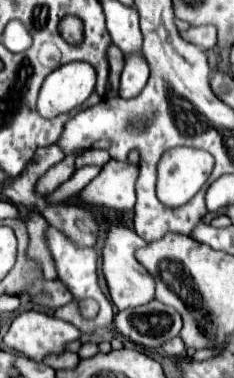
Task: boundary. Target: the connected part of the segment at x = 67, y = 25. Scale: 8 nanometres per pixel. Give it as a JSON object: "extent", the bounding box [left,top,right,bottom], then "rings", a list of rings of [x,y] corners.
{"extent":[60,19,82,43],"rings":[[[66,19],[60,25],[60,33],[64,33],[64,37],[70,39],[70,43],[80,41],[80,35],[82,35],[82,23],[80,23],[80,19]]]}

